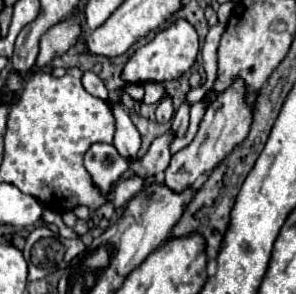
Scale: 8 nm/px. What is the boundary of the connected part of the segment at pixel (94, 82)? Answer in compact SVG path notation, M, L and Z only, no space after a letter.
M84 72L84 74L82 74L82 86L84 86L84 90L90 92L92 96L98 96L98 98L102 98L102 100L108 98L106 86L102 84L102 80L100 80L94 72Z

